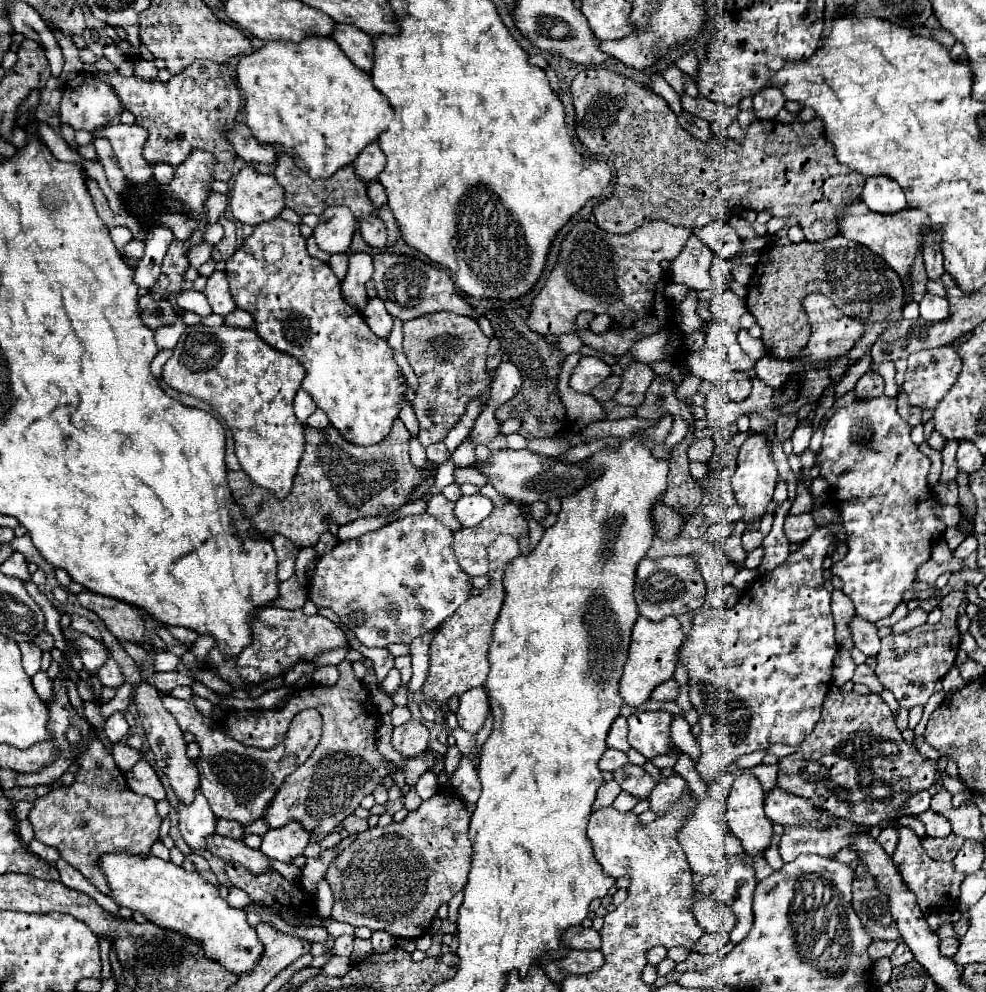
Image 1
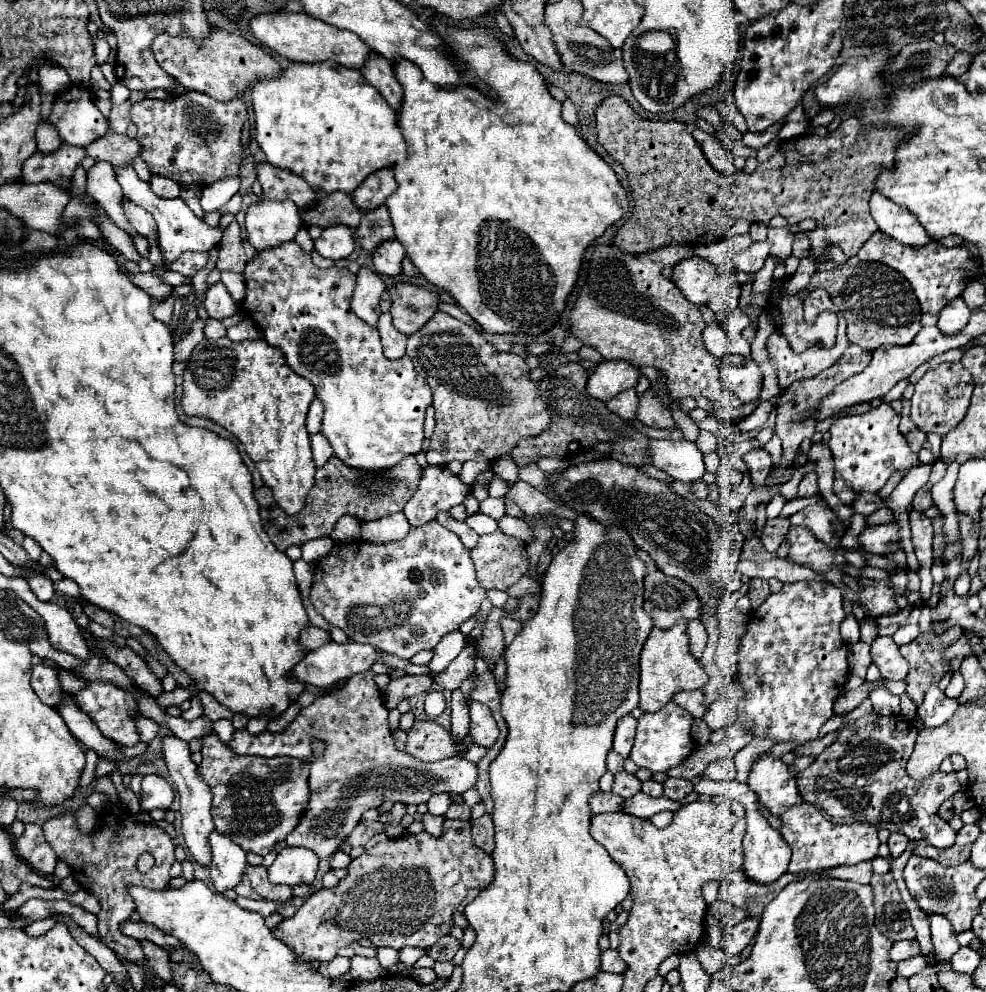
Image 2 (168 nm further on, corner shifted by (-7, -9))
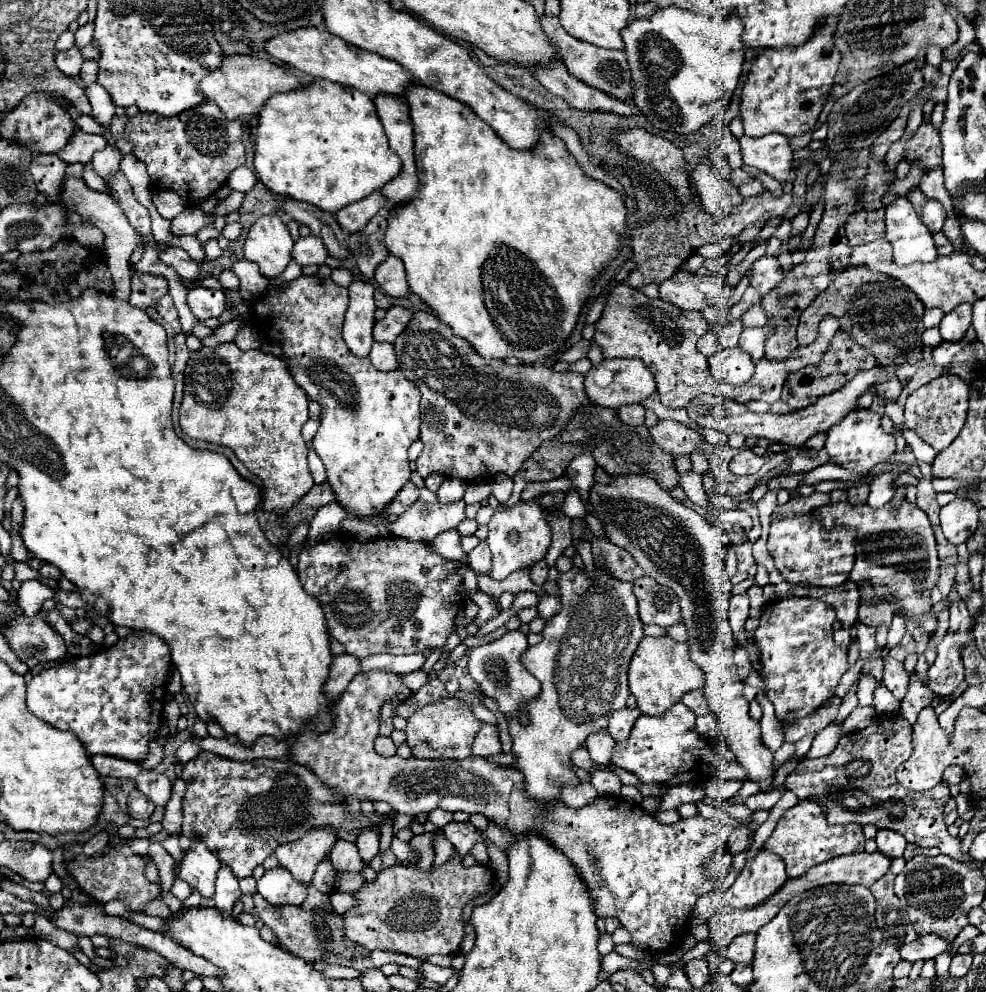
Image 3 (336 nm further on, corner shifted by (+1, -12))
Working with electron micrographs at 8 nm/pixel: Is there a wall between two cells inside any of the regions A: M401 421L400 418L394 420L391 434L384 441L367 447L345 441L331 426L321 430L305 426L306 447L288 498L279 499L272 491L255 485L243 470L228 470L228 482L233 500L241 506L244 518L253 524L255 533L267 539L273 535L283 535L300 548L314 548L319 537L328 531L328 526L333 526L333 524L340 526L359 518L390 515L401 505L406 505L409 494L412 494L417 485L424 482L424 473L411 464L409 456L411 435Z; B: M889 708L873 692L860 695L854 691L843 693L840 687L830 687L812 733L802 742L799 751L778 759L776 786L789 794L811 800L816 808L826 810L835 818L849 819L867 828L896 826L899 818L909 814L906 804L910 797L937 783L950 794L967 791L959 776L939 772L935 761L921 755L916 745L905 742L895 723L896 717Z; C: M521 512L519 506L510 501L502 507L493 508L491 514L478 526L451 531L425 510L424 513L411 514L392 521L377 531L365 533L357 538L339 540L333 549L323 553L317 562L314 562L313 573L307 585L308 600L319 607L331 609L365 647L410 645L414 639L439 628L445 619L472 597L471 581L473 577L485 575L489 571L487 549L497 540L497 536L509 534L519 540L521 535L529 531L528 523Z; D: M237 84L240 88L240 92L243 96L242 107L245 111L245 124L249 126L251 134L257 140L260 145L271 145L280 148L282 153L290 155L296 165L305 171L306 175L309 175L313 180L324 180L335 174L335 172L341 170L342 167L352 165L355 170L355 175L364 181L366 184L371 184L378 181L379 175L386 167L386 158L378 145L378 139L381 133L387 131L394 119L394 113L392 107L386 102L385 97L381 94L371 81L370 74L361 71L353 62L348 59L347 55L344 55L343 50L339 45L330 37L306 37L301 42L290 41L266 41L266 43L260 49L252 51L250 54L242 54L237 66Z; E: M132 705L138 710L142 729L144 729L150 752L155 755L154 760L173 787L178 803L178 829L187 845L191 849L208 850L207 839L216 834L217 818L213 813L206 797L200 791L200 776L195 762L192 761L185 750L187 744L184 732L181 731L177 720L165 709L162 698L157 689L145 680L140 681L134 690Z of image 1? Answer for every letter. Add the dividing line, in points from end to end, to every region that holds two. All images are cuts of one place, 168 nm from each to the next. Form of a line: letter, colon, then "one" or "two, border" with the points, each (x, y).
A: one
B: one
C: two, border (454, 531), (451, 543), (456, 561), (472, 577)
D: two, border (377, 142), (367, 144), (358, 153), (353, 163)
E: two, border (199, 790), (195, 793), (194, 799), (188, 804), (179, 802)

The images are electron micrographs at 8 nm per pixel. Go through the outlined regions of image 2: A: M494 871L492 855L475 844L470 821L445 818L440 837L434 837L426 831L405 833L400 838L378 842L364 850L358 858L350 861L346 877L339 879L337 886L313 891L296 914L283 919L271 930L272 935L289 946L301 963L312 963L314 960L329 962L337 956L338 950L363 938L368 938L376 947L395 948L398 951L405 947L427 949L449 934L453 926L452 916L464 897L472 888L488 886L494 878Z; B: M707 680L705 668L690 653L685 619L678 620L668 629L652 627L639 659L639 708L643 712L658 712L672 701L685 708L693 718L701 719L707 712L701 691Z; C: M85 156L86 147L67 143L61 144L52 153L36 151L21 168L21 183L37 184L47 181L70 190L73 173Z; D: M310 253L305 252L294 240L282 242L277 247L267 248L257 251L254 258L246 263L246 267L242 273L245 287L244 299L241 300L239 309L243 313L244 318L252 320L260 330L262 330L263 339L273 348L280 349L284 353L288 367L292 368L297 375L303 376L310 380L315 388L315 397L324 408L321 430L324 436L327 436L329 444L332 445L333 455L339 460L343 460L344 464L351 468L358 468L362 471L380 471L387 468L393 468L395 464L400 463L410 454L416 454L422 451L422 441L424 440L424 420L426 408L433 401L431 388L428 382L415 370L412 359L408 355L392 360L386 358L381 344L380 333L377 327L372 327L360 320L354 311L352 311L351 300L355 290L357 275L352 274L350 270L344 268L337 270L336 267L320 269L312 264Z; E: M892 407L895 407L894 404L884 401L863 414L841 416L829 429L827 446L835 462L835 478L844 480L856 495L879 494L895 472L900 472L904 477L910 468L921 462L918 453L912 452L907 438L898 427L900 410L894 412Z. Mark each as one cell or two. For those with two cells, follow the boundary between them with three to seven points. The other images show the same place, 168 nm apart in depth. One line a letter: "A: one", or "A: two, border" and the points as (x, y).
A: one
B: two, border (700, 689), (677, 692), (671, 700)
C: one
D: one
E: one

